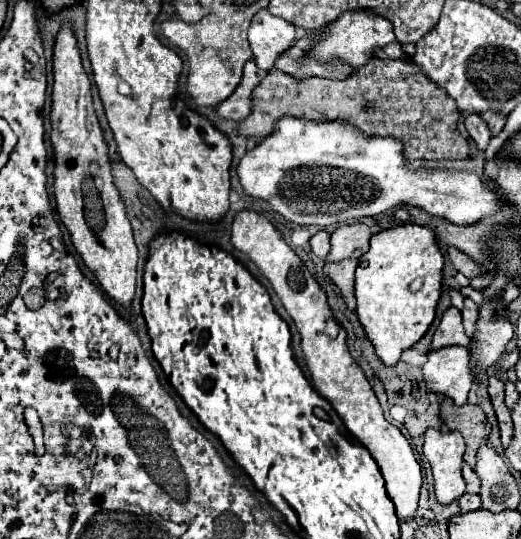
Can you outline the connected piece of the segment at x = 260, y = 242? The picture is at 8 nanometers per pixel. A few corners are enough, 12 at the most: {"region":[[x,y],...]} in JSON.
{"region":[[253,209],[231,241],[271,281],[301,333],[313,387],[381,469],[401,521],[421,467],[383,411],[325,291]]}

